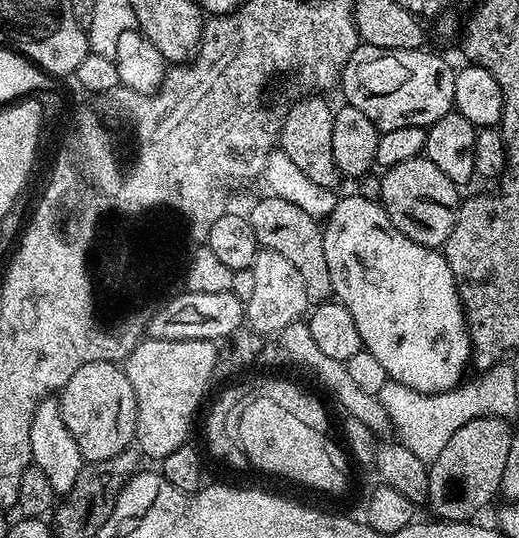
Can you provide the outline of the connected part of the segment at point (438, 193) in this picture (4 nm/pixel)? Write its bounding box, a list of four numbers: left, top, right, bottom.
[380,155,459,249]

